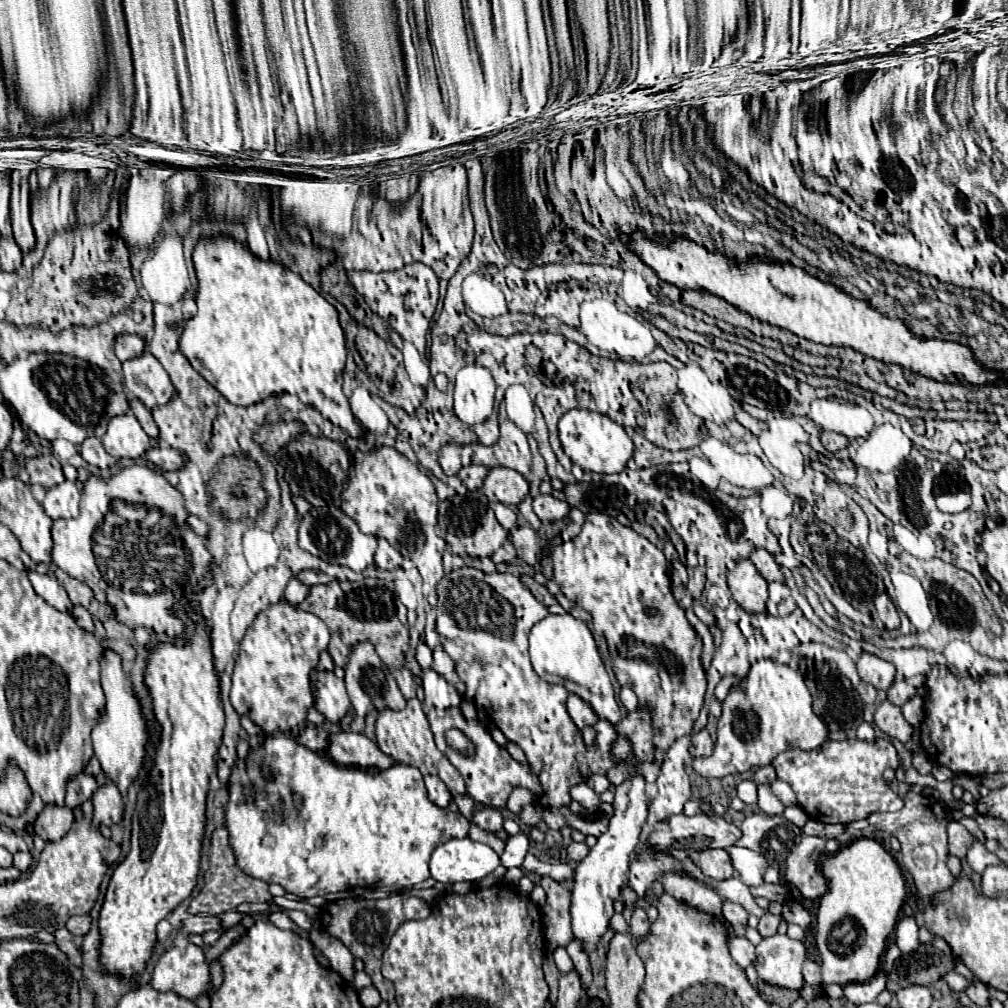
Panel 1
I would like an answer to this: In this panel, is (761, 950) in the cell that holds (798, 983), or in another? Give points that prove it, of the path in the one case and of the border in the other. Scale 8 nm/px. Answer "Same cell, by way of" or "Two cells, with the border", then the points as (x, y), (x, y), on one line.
Same cell, by way of (780, 963)

